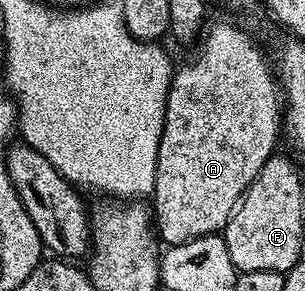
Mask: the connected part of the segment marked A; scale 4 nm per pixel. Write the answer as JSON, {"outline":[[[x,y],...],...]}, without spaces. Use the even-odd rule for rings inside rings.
{"outline":[[[211,20],[193,50],[194,58],[180,64],[170,81],[164,111],[164,131],[156,159],[152,220],[163,246],[188,243],[209,233],[221,234],[246,189],[260,175],[260,167],[275,156],[284,125],[284,94],[275,70],[266,62],[258,41],[234,21]]]}

